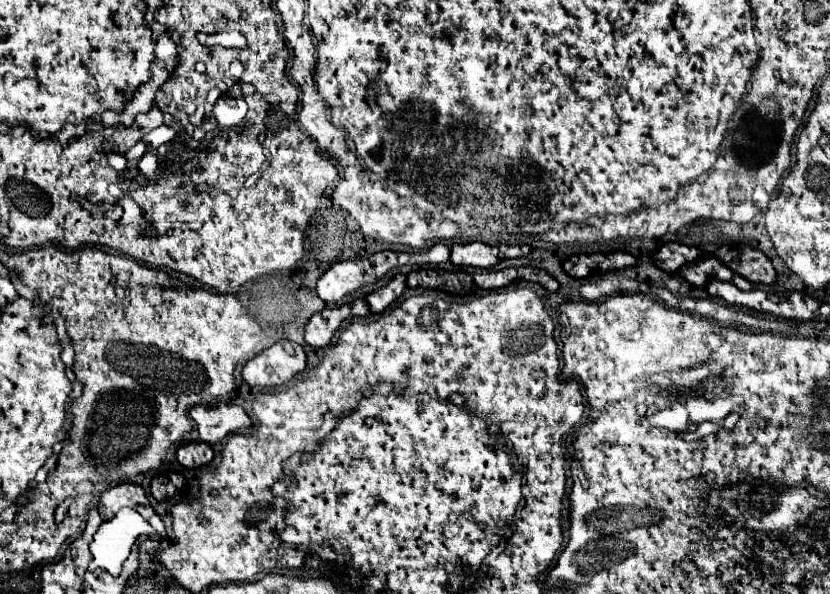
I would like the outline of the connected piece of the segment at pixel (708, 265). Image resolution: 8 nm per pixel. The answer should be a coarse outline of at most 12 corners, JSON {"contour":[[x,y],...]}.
{"contour":[[717,257],[691,263],[679,273],[695,287],[733,279]]}

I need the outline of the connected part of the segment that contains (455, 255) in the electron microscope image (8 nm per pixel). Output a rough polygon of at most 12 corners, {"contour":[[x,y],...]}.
{"contour":[[455,243],[451,263],[489,269],[501,259],[499,247]]}

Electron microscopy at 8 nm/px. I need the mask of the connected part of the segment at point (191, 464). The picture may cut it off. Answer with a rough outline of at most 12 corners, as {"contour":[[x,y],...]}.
{"contour":[[203,441],[179,447],[177,459],[187,469],[213,461],[213,449]]}

